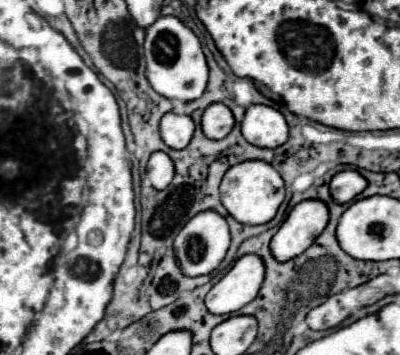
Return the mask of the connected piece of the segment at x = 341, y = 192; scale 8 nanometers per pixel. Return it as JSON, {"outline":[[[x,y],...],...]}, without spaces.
{"outline":[[[347,169],[347,171],[341,171],[337,173],[331,183],[329,183],[329,189],[331,189],[331,195],[337,203],[349,203],[351,199],[355,199],[363,189],[367,187],[367,179],[359,173],[359,171],[353,171],[353,169]]]}

